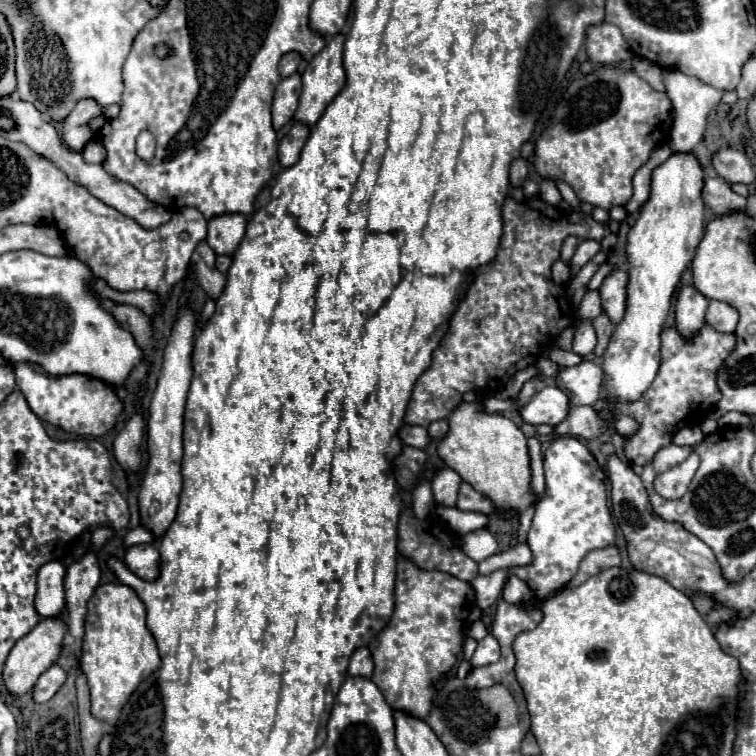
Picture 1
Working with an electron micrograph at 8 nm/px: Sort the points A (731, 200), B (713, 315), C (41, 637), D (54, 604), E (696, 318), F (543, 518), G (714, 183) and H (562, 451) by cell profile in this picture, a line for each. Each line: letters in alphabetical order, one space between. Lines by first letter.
A G
B
C
D
E
F H

